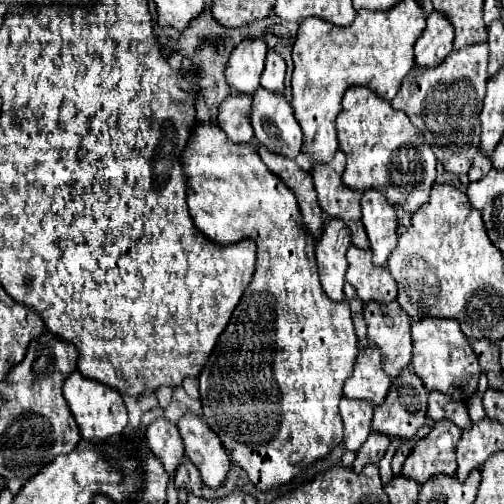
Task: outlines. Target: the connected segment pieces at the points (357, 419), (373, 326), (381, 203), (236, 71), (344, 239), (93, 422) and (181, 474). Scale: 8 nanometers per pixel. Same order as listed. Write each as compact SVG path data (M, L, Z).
M342 398L340 414L344 420L344 446L346 450L358 452L372 432L374 408L366 406L366 402L350 402L348 398Z
M368 302L364 306L364 320L368 326L370 346L380 348L386 374L396 378L412 360L410 318L406 318L406 312L396 302L390 306Z
M366 190L362 196L362 224L366 228L370 248L372 248L372 262L374 266L386 266L388 256L396 248L396 210L378 194L376 190Z
M262 38L242 40L230 54L226 66L226 82L240 94L254 94L260 88L260 74L264 70L266 42Z
M328 218L324 224L324 236L316 244L316 262L322 290L326 290L326 296L336 302L344 300L344 274L348 268L346 250L350 244L350 232L346 230L346 224Z
M78 370L64 382L64 398L68 400L70 412L74 414L76 424L80 428L80 436L86 442L106 442L110 438L116 438L122 434L122 430L128 424L128 414L126 414L122 396L116 390L102 386L100 382L82 378L82 374L78 374Z
M184 458L182 466L176 471L174 484L176 490L184 488L187 492L203 496L201 492L202 480L200 472L192 462L188 462L188 458Z

